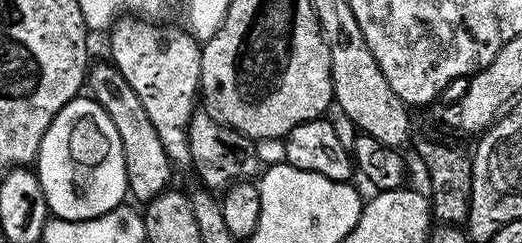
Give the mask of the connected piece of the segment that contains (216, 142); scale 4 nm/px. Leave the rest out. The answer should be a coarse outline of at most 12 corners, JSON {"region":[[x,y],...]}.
{"region":[[204,111],[189,124],[192,172],[210,191],[262,172],[253,140]]}

